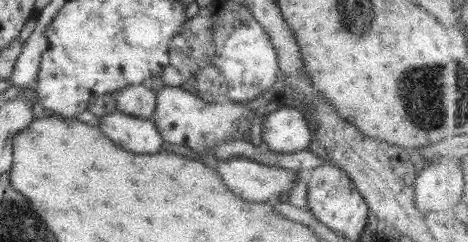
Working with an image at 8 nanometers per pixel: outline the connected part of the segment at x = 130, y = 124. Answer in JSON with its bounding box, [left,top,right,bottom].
[98,110,163,155]

